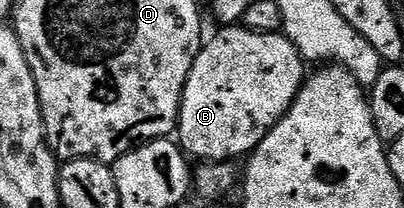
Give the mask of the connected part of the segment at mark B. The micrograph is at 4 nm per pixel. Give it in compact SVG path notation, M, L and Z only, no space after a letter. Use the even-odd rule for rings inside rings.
M223 27L218 31L220 33L212 41L210 38L203 48L200 49L197 59L189 71L189 79L185 83L185 91L183 92L183 102L179 108L178 144L188 158L200 157L198 160L203 163L231 163L236 160L234 157L243 159L250 155L259 146L261 139L265 139L268 131L289 111L293 99L298 95L299 88L303 86L305 80L305 72L303 73L303 66L305 66L304 57L299 53L294 43L285 37L282 32L254 33L242 27Z

